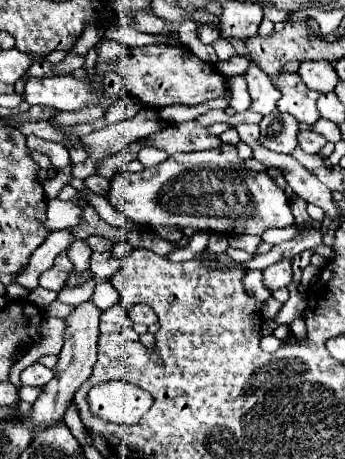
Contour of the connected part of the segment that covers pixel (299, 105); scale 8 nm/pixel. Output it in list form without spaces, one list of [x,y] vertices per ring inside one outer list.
[[[278,74],[274,80],[274,86],[282,92],[282,98],[278,100],[278,110],[292,114],[300,124],[316,124],[320,114],[316,108],[318,92],[308,90],[304,82],[300,82],[298,74]]]

